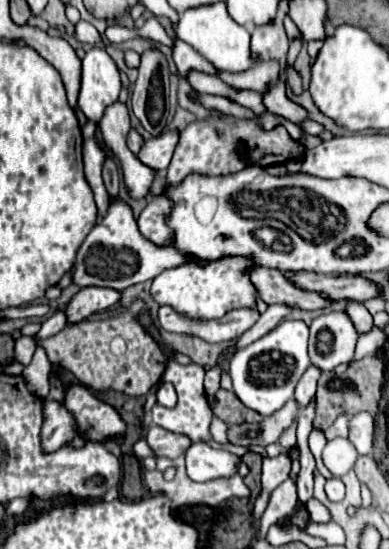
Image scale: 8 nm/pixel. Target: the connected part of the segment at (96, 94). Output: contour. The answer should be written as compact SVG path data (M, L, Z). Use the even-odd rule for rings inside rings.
M92 47L82 59L82 81L78 109L94 123L102 119L102 111L118 101L122 81L118 67L102 47Z

